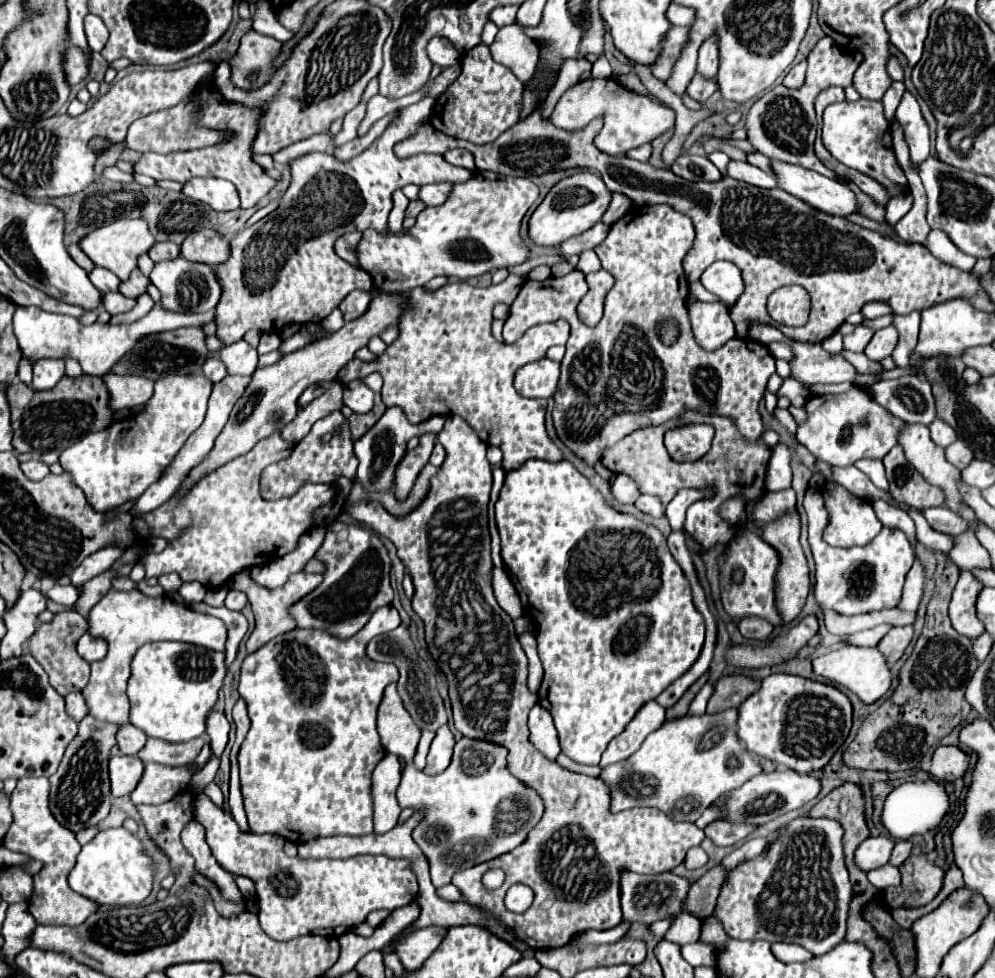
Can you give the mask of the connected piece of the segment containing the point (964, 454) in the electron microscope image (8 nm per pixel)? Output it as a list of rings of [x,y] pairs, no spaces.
[[[956,440],[954,444],[950,444],[950,446],[946,448],[946,460],[948,460],[950,464],[954,464],[956,468],[958,468],[958,466],[966,468],[972,458],[974,458],[974,456],[972,456],[972,450],[970,450],[962,440]]]

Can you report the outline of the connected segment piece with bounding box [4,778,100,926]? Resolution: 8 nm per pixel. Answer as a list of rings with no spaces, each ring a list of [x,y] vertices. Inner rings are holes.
[[[20,778],[12,796],[10,810],[14,814],[12,826],[4,836],[4,846],[12,852],[20,852],[32,860],[44,862],[42,870],[32,876],[32,898],[28,900],[28,910],[34,916],[36,924],[54,924],[54,926],[78,926],[86,922],[100,906],[98,902],[90,902],[90,898],[82,898],[82,894],[74,894],[68,886],[68,874],[76,864],[76,856],[80,852],[80,844],[68,828],[60,826],[48,808],[48,780],[46,778]]]

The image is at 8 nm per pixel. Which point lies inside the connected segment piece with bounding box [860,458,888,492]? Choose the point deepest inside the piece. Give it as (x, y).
(874, 469)

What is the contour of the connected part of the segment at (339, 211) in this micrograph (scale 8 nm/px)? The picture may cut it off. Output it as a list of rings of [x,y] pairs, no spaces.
[[[422,98],[420,102],[402,108],[394,118],[394,122],[384,130],[384,134],[370,148],[366,148],[360,156],[352,158],[350,162],[338,162],[330,154],[322,154],[322,152],[310,152],[288,162],[292,172],[292,182],[286,194],[282,196],[280,206],[260,222],[240,230],[236,238],[232,238],[230,242],[230,258],[216,266],[218,282],[222,286],[222,298],[214,308],[216,312],[214,324],[216,324],[216,336],[224,342],[224,346],[230,346],[232,342],[242,340],[242,336],[248,330],[282,332],[292,324],[322,324],[322,320],[352,290],[372,292],[374,284],[370,274],[340,260],[334,252],[334,242],[342,234],[348,234],[350,230],[364,232],[368,228],[374,228],[380,234],[388,234],[390,232],[388,214],[392,208],[392,192],[404,188],[406,184],[418,184],[418,186],[434,184],[434,182],[456,184],[456,182],[466,182],[472,176],[472,170],[452,166],[440,154],[416,154],[404,160],[394,156],[392,146],[398,140],[404,140],[418,130],[420,120],[432,112],[434,102],[436,102],[434,98]]]

